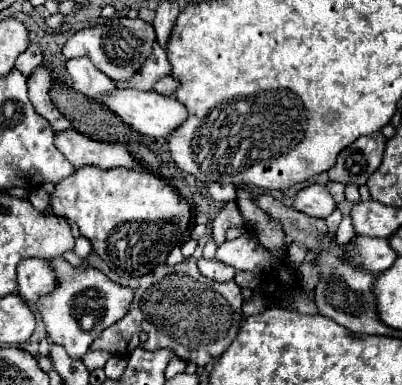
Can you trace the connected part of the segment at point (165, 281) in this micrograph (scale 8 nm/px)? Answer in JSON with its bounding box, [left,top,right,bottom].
[88,252,242,366]

